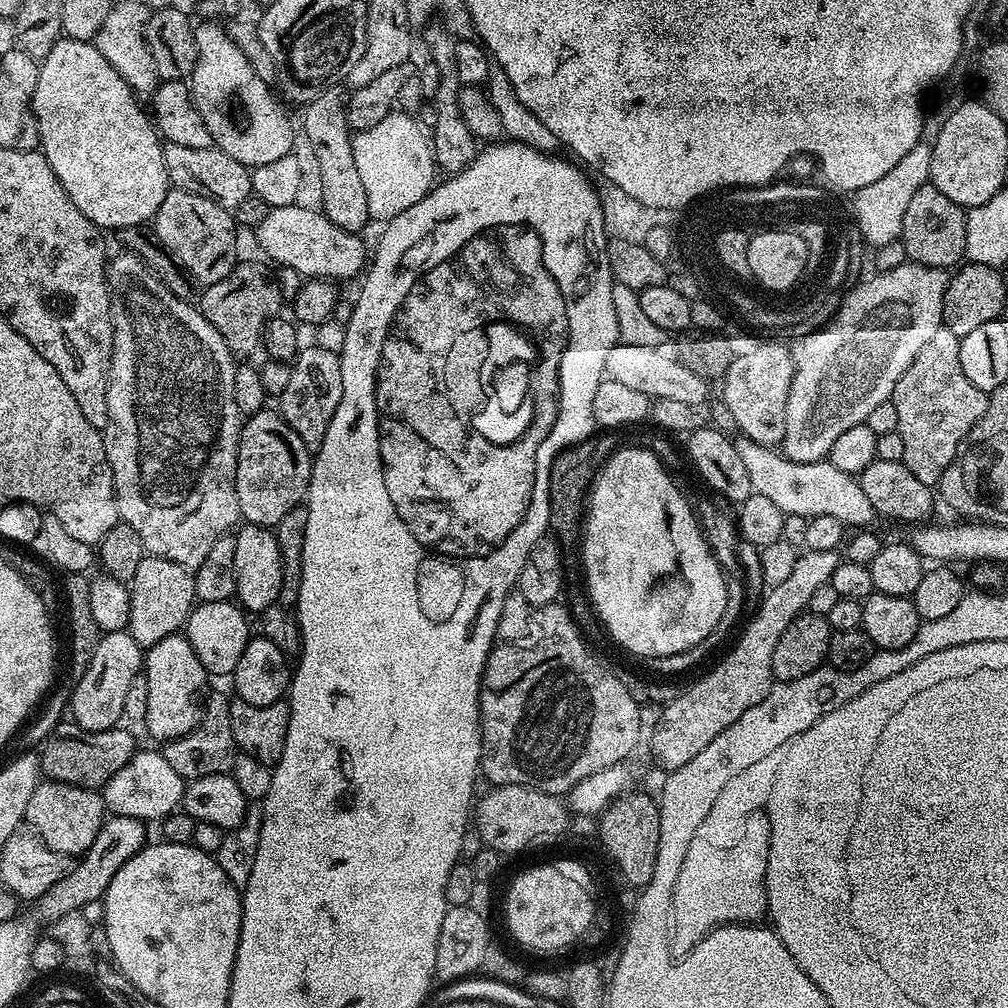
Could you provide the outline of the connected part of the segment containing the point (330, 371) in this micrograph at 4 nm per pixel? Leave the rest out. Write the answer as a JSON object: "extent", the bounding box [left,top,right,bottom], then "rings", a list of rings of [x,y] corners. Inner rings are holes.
{"extent":[278,346,342,450],"rings":[[[315,346],[301,347],[291,365],[292,373],[286,390],[278,397],[280,416],[302,438],[302,442],[315,450],[326,438],[326,430],[330,426],[330,418],[334,418],[334,410],[338,410],[338,402],[342,402],[342,366],[340,357],[330,350],[322,350]]]}

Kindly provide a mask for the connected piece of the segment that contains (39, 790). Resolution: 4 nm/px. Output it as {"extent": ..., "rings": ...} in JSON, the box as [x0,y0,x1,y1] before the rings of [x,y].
{"extent":[26,778,105,858],"rings":[[[47,778],[37,784],[26,806],[27,827],[38,833],[50,850],[73,858],[83,856],[90,842],[98,838],[98,830],[105,819],[104,798],[99,791]]]}

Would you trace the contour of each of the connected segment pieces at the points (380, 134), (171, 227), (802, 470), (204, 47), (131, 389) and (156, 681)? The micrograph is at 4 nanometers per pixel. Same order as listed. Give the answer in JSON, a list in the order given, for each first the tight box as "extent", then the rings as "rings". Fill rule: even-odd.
[{"extent":[352,110,438,222],"rings":[[[393,110],[375,126],[356,132],[352,138],[354,163],[366,190],[366,206],[373,221],[387,222],[402,210],[410,210],[414,202],[422,198],[434,187],[438,180],[436,157],[432,154],[430,136],[420,129],[415,115]]]},{"extent":[150,187,238,286],"rings":[[[169,187],[166,198],[162,198],[162,206],[158,206],[150,227],[156,233],[158,242],[170,254],[170,258],[179,268],[183,268],[197,285],[207,286],[214,282],[222,282],[226,274],[230,274],[238,263],[236,257],[236,224],[232,221],[233,213],[223,208],[210,198],[202,198],[202,194],[194,194],[185,188]]]},{"extent":[736,435,877,530],"rings":[[[743,435],[736,440],[736,449],[742,457],[742,466],[750,478],[752,491],[762,494],[762,498],[770,498],[770,502],[774,502],[774,506],[778,506],[778,510],[782,510],[785,516],[811,518],[827,514],[856,530],[871,525],[868,523],[877,519],[874,506],[870,506],[859,479],[838,470],[838,466],[826,458],[818,462],[785,460],[775,447],[760,445]]]},{"extent":[190,23,293,169],"rings":[[[197,23],[195,30],[198,58],[190,77],[192,101],[196,104],[198,114],[202,114],[206,130],[210,130],[213,145],[230,154],[230,158],[248,165],[249,169],[266,166],[266,162],[274,162],[289,155],[293,151],[292,124],[288,121],[287,114],[280,109],[281,101],[272,97],[273,89],[266,82],[262,82],[258,74],[254,74],[254,66],[246,62],[246,54],[242,54],[242,50],[234,46],[234,42],[219,23]]]},{"extent":[102,250,242,570],"rings":[[[120,250],[113,260],[111,257],[107,261],[106,271],[108,294],[112,301],[112,361],[106,390],[108,421],[102,435],[106,458],[112,467],[112,485],[116,491],[120,519],[130,526],[130,530],[134,530],[134,534],[138,534],[138,538],[142,538],[142,546],[147,555],[166,558],[170,562],[178,562],[178,566],[194,570],[204,561],[206,554],[210,554],[210,546],[214,546],[218,538],[229,535],[237,527],[236,520],[241,519],[236,493],[236,451],[240,445],[242,413],[238,410],[238,402],[234,402],[234,374],[238,364],[234,353],[226,346],[222,334],[218,334],[218,330],[210,326],[199,307],[187,300],[179,300],[156,275],[145,268],[144,263],[135,254]]]},{"extent":[142,634,210,742],"rings":[[[182,634],[167,636],[162,638],[162,642],[158,642],[154,647],[147,649],[142,674],[146,678],[148,688],[146,718],[142,724],[143,727],[148,727],[149,734],[154,739],[160,740],[159,742],[167,742],[179,736],[185,736],[190,730],[194,730],[194,726],[198,726],[200,721],[202,701],[206,696],[204,687],[210,683],[210,677],[207,670],[202,666],[202,662],[198,662],[198,654],[194,654],[194,646],[190,646],[188,639]]]}]

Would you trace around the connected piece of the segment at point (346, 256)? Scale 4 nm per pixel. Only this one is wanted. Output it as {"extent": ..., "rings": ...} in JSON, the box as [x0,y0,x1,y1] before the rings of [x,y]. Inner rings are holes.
{"extent":[255,203,366,282],"rings":[[[299,203],[271,209],[264,220],[255,225],[256,240],[260,248],[276,264],[284,268],[293,268],[300,278],[319,278],[341,282],[351,276],[359,277],[366,268],[366,252],[361,237],[355,232],[347,232],[334,222],[330,222],[324,213],[312,208],[300,208]]]}

